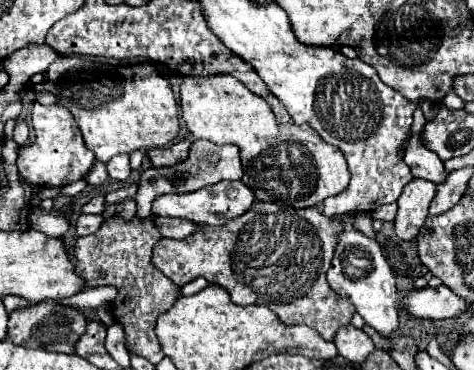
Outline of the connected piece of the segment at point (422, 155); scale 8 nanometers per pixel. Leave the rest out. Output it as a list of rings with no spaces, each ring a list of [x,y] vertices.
[[[415,109],[415,121],[413,121],[413,137],[405,149],[405,157],[403,161],[409,165],[413,177],[421,177],[421,179],[427,179],[427,181],[433,181],[433,183],[443,183],[447,173],[443,169],[443,161],[433,153],[429,151],[427,147],[421,145],[419,141],[419,133],[425,125],[425,117],[421,113],[421,109]]]

